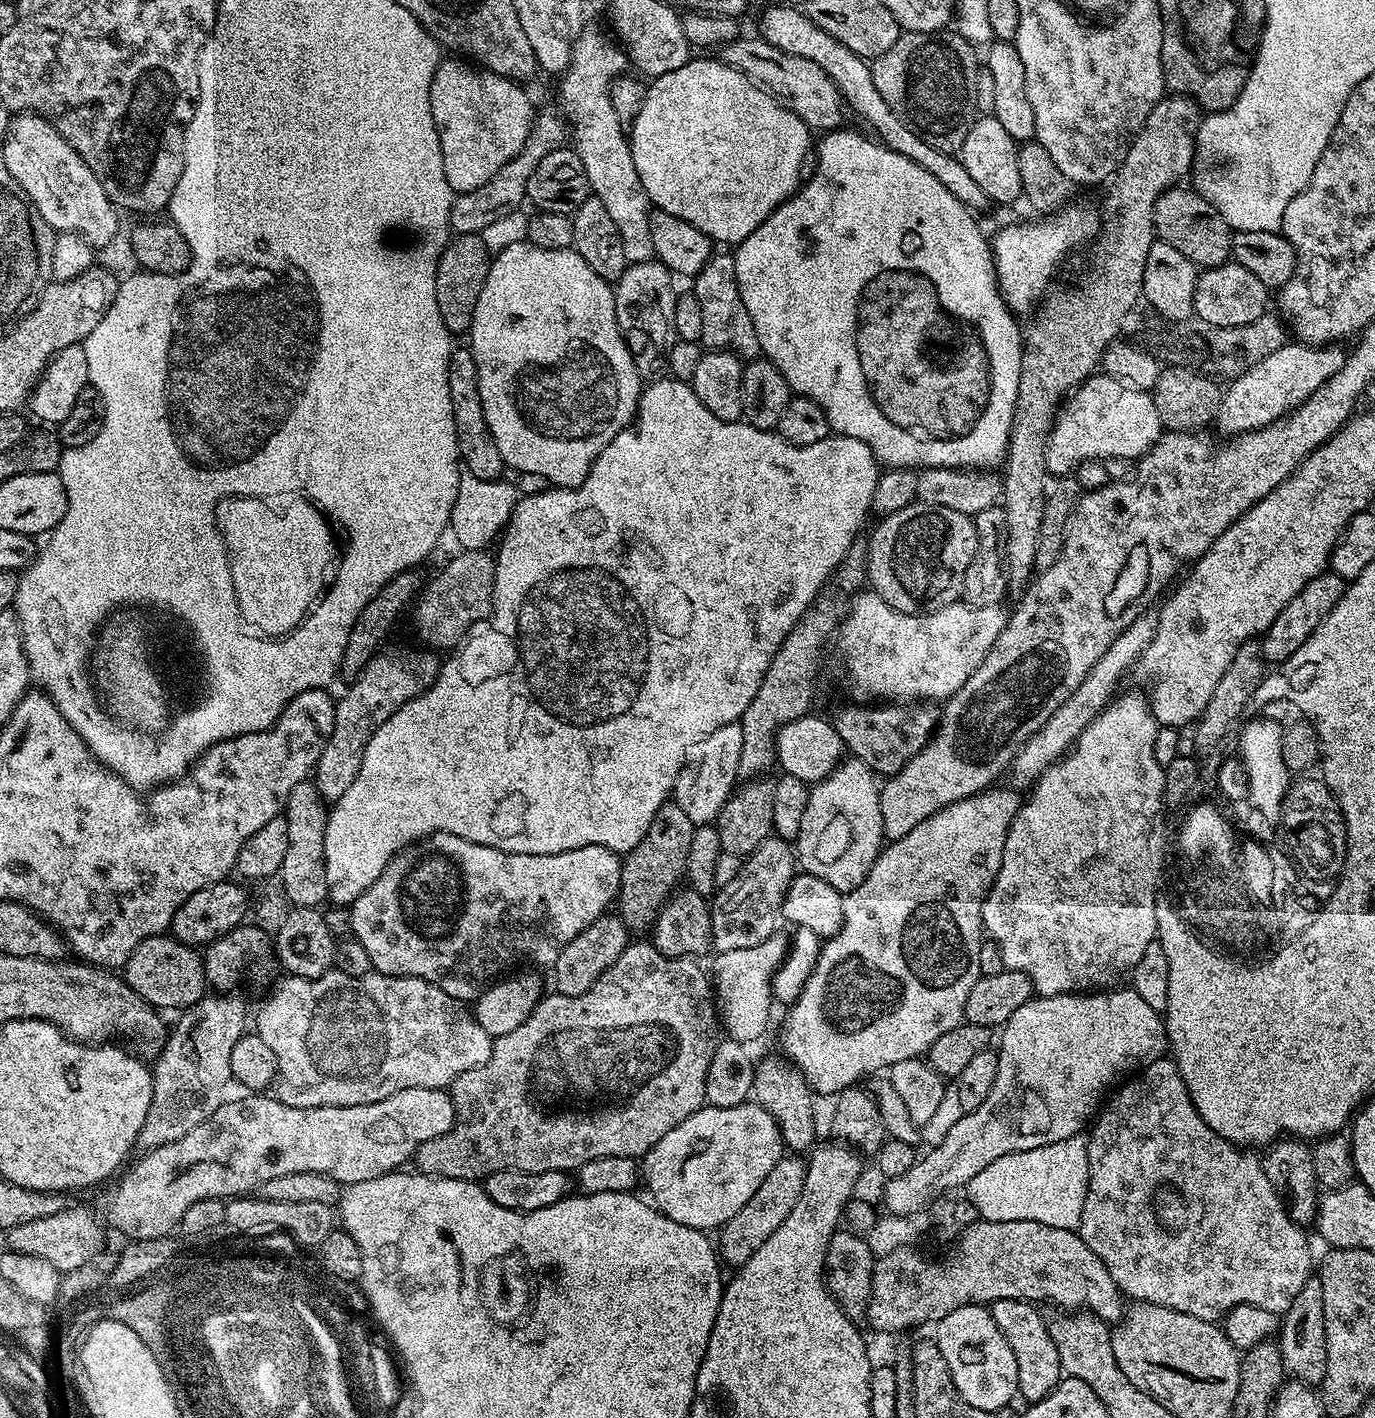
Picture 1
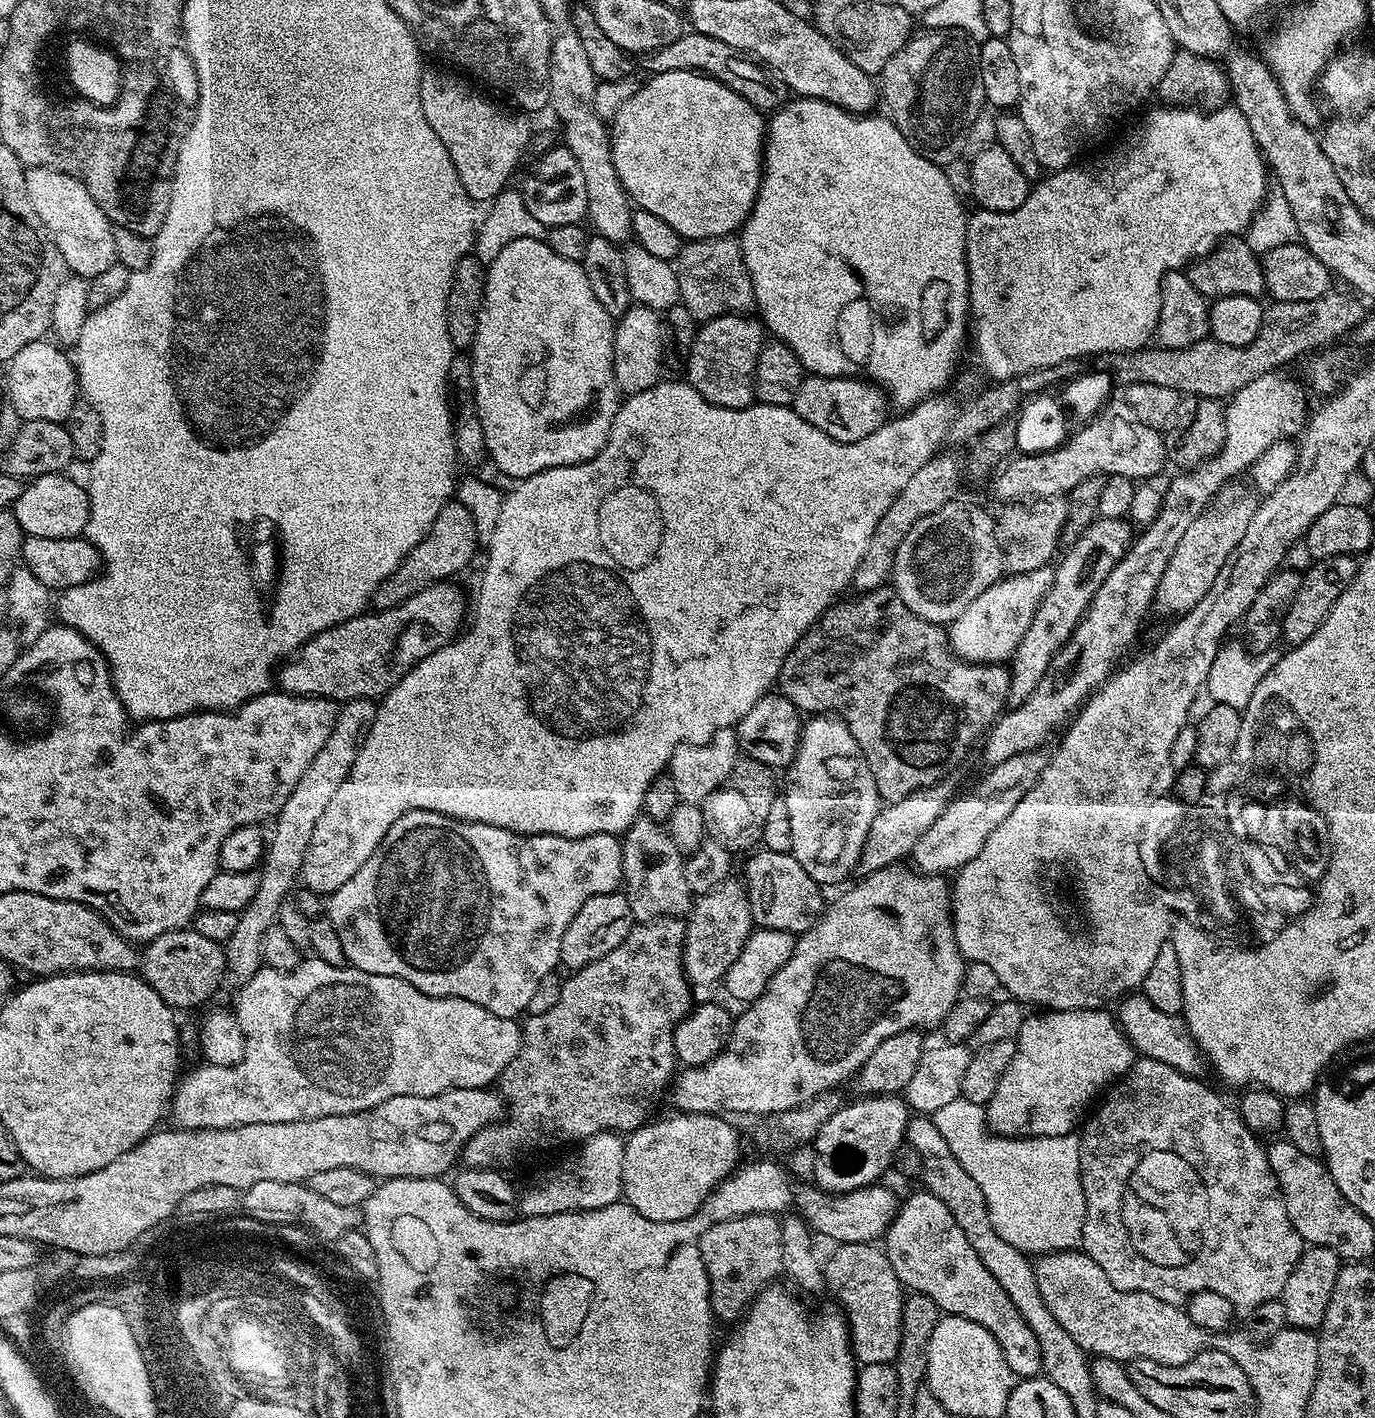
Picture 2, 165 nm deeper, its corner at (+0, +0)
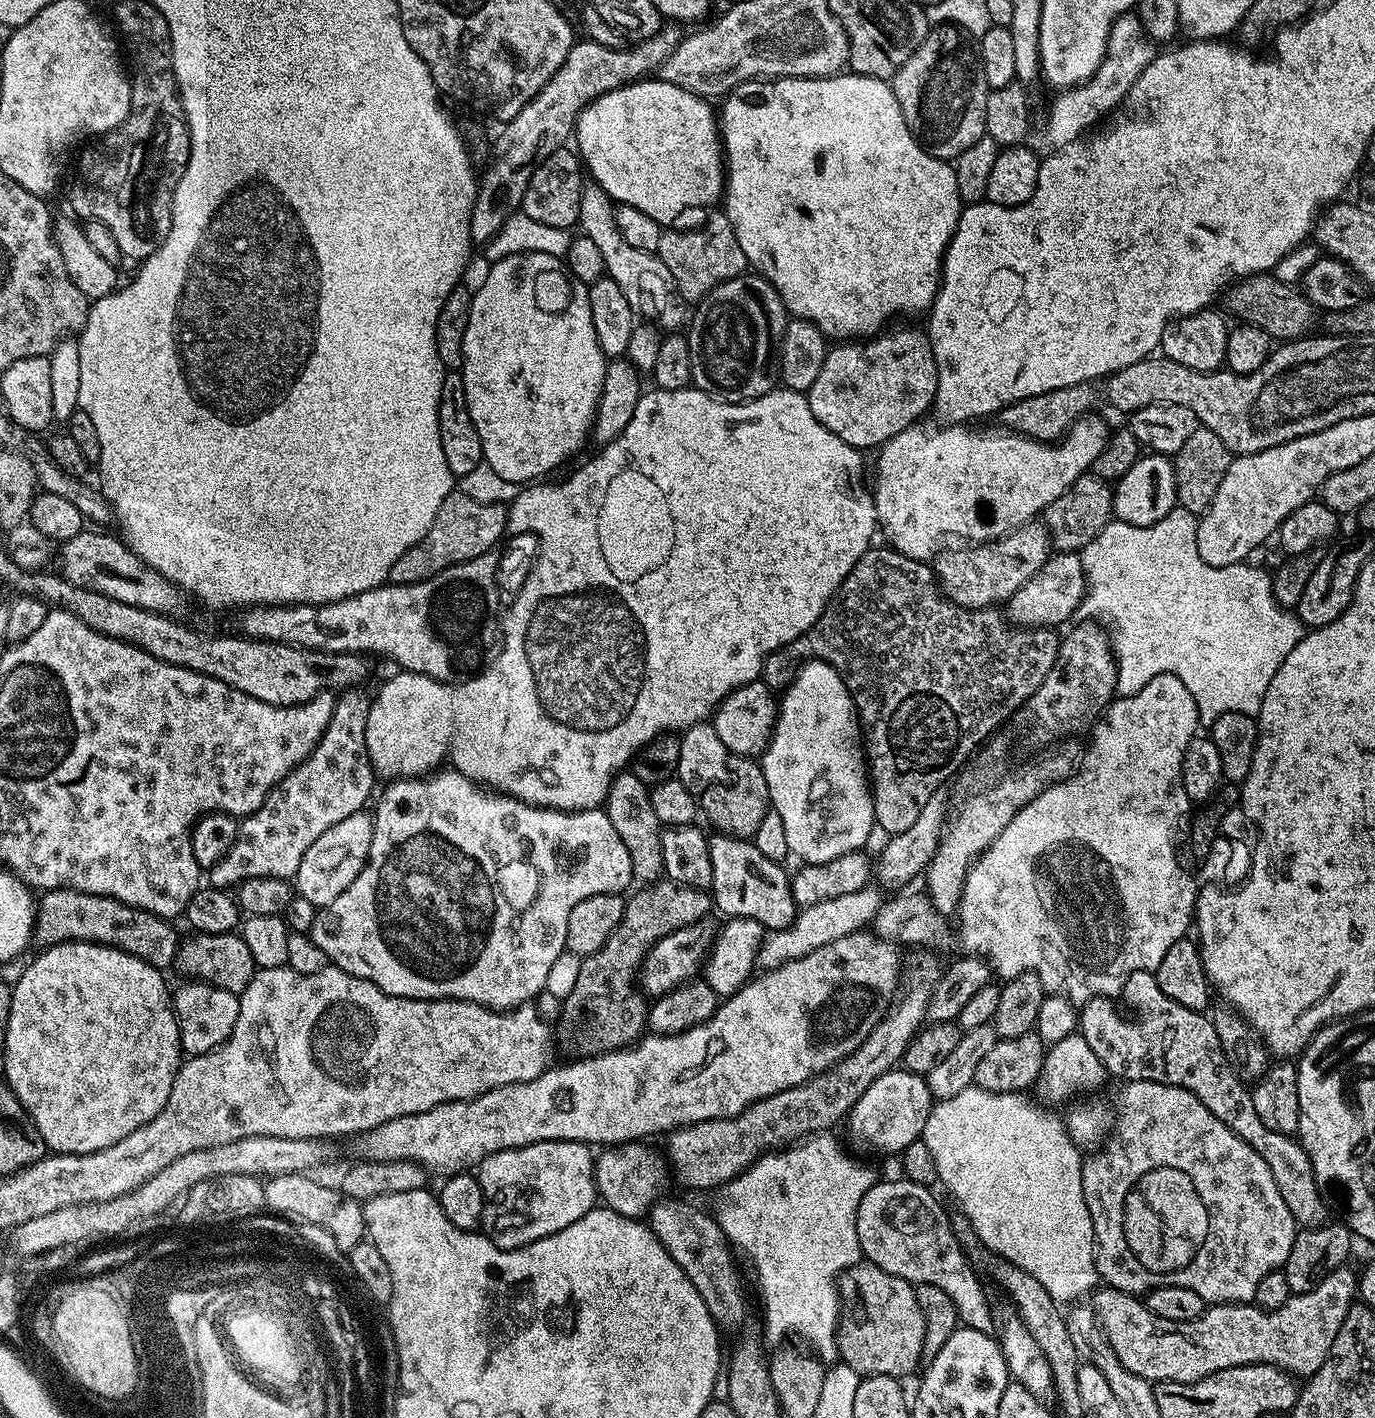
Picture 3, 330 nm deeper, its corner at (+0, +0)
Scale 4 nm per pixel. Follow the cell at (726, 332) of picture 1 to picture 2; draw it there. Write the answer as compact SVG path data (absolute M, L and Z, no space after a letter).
M735 235L687 241L676 256L674 267L678 278L680 303L684 304L695 321L748 314L756 308L754 286L750 282L740 242Z

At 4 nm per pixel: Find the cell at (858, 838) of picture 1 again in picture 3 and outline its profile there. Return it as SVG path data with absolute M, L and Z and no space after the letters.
M810 660L801 663L795 669L794 679L787 688L783 689L778 700L778 711L776 714L776 725L772 731L772 737L768 743L768 748L762 757L762 767L766 778L766 786L769 788L769 805L771 811L782 818L782 827L786 829L786 842L789 853L793 857L797 856L797 861L806 864L821 864L822 862L834 862L834 858L842 858L842 854L859 852L865 847L868 835L874 832L875 814L872 805L872 785L869 779L868 762L865 757L865 746L861 735L860 719L856 713L855 702L852 700L852 693L844 684L843 678L831 668L826 662L821 660Z

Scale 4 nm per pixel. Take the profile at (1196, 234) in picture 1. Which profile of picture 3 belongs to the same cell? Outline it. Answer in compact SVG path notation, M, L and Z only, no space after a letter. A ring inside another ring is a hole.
M1274 274L1245 276L1233 283L1223 297L1228 307L1229 317L1237 316L1237 321L1263 328L1273 341L1287 342L1307 337L1312 328L1312 319L1317 319L1318 312L1299 287L1283 284ZM1228 296L1228 297L1227 297ZM1225 299L1225 300L1224 300ZM1232 315L1232 316L1231 316Z

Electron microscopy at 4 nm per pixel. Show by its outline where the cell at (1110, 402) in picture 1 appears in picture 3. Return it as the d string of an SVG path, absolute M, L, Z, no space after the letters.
M1089 414L1087 416L1083 416L1072 429L1070 429L1067 434L1064 435L1063 440L1059 442L1053 442L1050 444L1043 444L1041 440L1031 440L1029 436L1021 436L1019 434L1004 434L1008 436L999 436L996 432L983 432L980 428L972 428L976 426L969 426L967 423L962 424L950 424L945 423L944 428L920 428L921 426L913 426L907 428L906 430L902 430L902 434L898 434L894 438L890 438L886 441L886 443L881 444L878 451L875 453L876 456L876 477L871 477L870 480L870 491L872 493L872 505L874 506L874 510L876 511L876 522L878 525L879 535L882 537L885 536L887 547L893 548L896 552L900 552L906 558L910 558L911 560L918 560L921 562L928 562L933 559L941 550L947 549L949 547L948 540L956 540L952 542L991 542L993 540L999 540L1000 537L1008 535L1009 532L1013 532L1014 529L1022 527L1022 525L1027 524L1029 522L1035 521L1037 517L1043 513L1044 509L1050 506L1050 502L1054 502L1054 498L1058 498L1062 495L1063 492L1068 491L1069 488L1072 487L1072 483L1077 480L1082 475L1085 475L1091 469L1092 463L1094 462L1094 458L1098 458L1098 454L1102 454L1102 450L1106 446L1106 442L1108 441L1108 437L1110 435L1110 427L1108 428L1108 424L1103 420L1102 417L1096 416L1097 414Z

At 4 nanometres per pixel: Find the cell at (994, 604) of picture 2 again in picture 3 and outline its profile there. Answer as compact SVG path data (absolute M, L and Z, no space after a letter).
M1056 552L1048 561L1011 596L1006 602L1006 616L1011 623L1026 628L1045 628L1057 626L1068 620L1083 605L1086 581L1082 562L1075 552Z

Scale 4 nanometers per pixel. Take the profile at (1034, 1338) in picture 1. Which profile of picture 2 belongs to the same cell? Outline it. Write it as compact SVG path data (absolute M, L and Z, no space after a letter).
M919 1191L905 1200L903 1197L896 1217L882 1237L882 1247L890 1258L890 1266L894 1266L894 1274L898 1274L905 1289L926 1294L926 1298L939 1306L941 1313L970 1318L970 1322L986 1326L986 1330L994 1334L994 1342L998 1342L1013 1377L1041 1375L1042 1353L1034 1331L1015 1308L1006 1290L998 1286L998 1278L982 1266L982 1258L974 1254L974 1246L970 1246L958 1222L954 1222L954 1214L950 1214L934 1194Z

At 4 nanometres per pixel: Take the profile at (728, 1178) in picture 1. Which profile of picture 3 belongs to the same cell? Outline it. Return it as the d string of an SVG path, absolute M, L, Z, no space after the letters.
M629 1141L624 1145L615 1145L603 1149L595 1157L595 1184L599 1199L605 1207L614 1210L615 1213L622 1214L624 1217L641 1219L651 1211L652 1205L663 1195L663 1188L668 1183L668 1167L665 1157L660 1155L652 1148L646 1146L647 1143L641 1141Z

